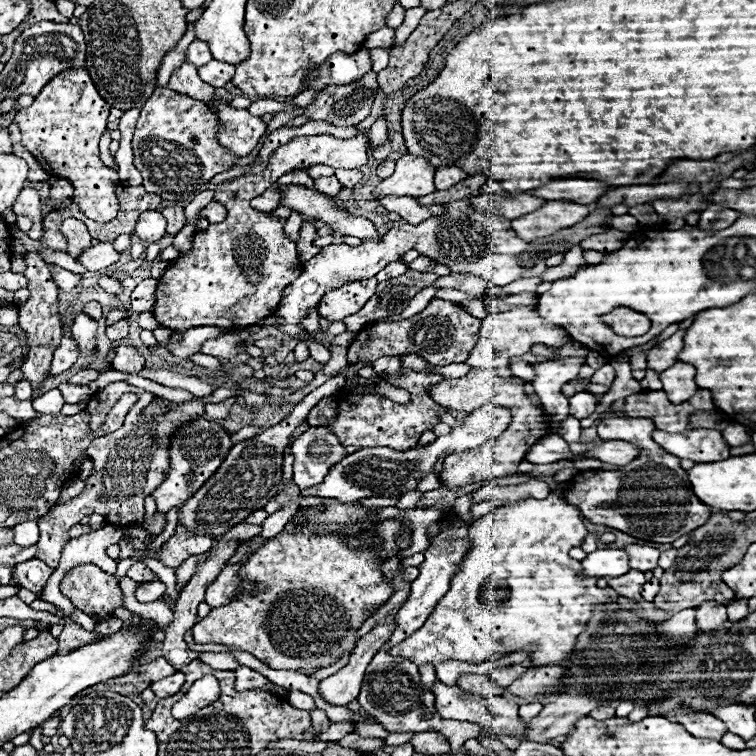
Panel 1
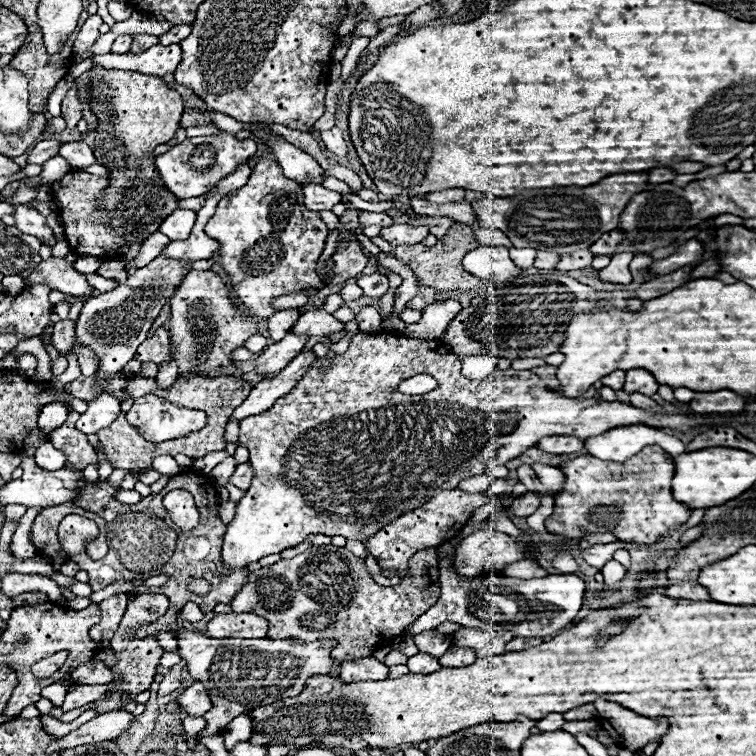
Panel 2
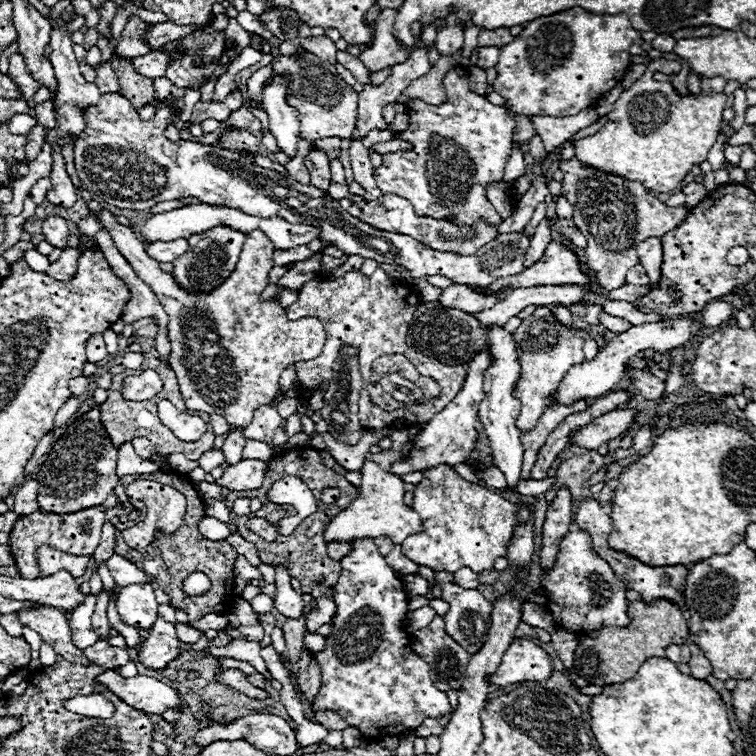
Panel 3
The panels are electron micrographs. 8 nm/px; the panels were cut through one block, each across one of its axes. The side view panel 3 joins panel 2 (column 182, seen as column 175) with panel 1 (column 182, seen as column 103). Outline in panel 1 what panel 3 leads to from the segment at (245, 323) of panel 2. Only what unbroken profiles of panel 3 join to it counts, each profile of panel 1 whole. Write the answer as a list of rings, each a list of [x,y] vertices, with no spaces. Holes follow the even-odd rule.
[[[168,206],[168,208],[162,208],[162,214],[168,220],[166,234],[176,236],[184,226],[184,208],[182,206]]]

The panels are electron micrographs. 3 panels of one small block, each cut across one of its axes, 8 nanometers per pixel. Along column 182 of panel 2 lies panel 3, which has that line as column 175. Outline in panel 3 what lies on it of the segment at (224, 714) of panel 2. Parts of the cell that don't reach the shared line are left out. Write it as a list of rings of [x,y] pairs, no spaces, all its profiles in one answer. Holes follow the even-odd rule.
[[[158,616],[150,636],[138,648],[138,660],[150,670],[166,670],[168,664],[180,656],[180,646],[182,642],[176,636],[176,628]]]

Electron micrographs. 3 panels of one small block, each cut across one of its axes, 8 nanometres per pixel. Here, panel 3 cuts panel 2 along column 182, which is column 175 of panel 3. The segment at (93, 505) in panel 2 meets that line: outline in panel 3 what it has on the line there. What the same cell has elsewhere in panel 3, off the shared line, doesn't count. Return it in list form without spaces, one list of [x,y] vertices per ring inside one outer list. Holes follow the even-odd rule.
[[[166,472],[120,476],[120,482],[132,482],[134,478],[146,478],[146,480],[156,480],[156,482],[162,482],[162,484],[170,484],[172,488],[176,488],[178,492],[182,492],[186,498],[190,498],[190,508],[188,508],[188,514],[184,516],[184,524],[182,524],[174,534],[158,534],[156,540],[154,540],[150,546],[146,546],[142,552],[126,546],[126,544],[122,542],[120,532],[118,532],[114,552],[120,554],[120,556],[124,556],[124,558],[128,558],[128,560],[132,560],[142,572],[146,572],[148,576],[156,578],[156,582],[160,584],[160,588],[168,594],[170,604],[176,606],[176,608],[186,610],[190,620],[200,620],[200,618],[204,618],[204,616],[210,614],[210,612],[230,614],[230,606],[226,606],[226,602],[230,600],[230,592],[232,592],[232,578],[234,578],[232,568],[234,568],[234,560],[238,558],[238,554],[236,554],[236,550],[234,550],[226,540],[216,540],[216,542],[212,542],[212,540],[208,540],[208,538],[204,538],[204,536],[200,534],[200,530],[198,530],[198,520],[204,516],[204,502],[202,502],[202,498],[198,496],[198,492],[196,492],[190,484],[186,484],[184,480],[180,480],[178,476],[166,474]],[[194,570],[206,572],[206,574],[210,576],[210,580],[216,582],[216,584],[214,584],[212,590],[206,592],[204,596],[194,596],[194,598],[190,598],[190,596],[186,596],[186,594],[182,592],[180,586],[182,586],[182,580],[184,580],[190,572],[194,572]]]

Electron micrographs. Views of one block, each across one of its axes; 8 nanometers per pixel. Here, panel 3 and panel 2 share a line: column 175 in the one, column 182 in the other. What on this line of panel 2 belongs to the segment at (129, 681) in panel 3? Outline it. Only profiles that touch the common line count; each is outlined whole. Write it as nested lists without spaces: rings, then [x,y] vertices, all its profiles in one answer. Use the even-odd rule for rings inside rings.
[[[194,682],[192,686],[188,686],[180,692],[178,694],[178,704],[190,716],[202,716],[212,706],[210,696],[208,696],[206,688],[200,682]]]

